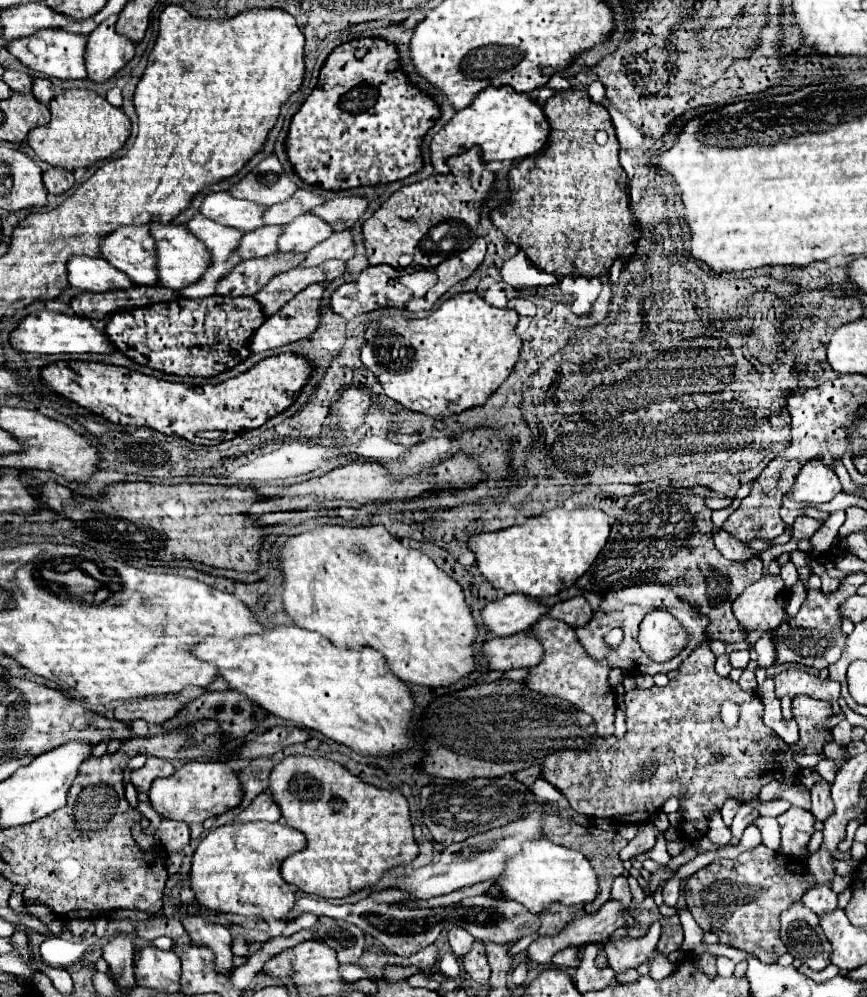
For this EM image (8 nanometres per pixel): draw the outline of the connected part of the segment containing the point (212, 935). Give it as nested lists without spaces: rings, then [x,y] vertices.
[[[187,918],[183,926],[193,942],[205,942],[211,948],[211,952],[215,954],[217,972],[229,974],[235,968],[233,952],[231,952],[233,938],[223,924],[207,922],[203,918]]]

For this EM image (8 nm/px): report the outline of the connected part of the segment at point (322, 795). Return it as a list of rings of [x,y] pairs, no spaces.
[[[289,756],[277,764],[269,776],[269,794],[281,808],[285,824],[303,832],[307,846],[281,864],[281,876],[287,884],[321,898],[343,898],[355,890],[375,884],[387,868],[409,864],[417,854],[413,828],[409,822],[409,804],[397,790],[381,790],[365,784],[347,768],[333,760],[311,756]]]

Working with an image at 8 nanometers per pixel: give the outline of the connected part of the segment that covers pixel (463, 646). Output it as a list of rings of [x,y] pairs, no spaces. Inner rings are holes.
[[[319,524],[307,532],[289,536],[287,542],[279,548],[279,560],[281,560],[281,572],[283,572],[283,608],[287,612],[287,616],[293,620],[295,626],[305,628],[305,630],[315,630],[323,636],[327,636],[335,646],[339,648],[361,648],[361,646],[371,646],[377,652],[381,652],[387,660],[387,668],[409,688],[409,684],[421,684],[421,686],[449,686],[453,682],[457,682],[459,678],[467,676],[469,672],[475,670],[475,652],[471,648],[475,636],[477,636],[477,628],[475,628],[475,620],[471,616],[469,606],[465,604],[465,596],[461,586],[447,576],[441,568],[437,568],[437,564],[425,556],[423,552],[405,546],[401,540],[393,538],[387,528],[383,524],[375,524],[375,526],[345,526],[345,524]]]

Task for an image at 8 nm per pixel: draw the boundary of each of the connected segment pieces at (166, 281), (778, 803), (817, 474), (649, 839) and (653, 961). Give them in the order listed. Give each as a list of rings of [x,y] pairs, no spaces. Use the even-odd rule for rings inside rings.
[[[149,222],[149,232],[155,240],[155,270],[157,270],[157,284],[165,288],[183,288],[183,284],[193,284],[203,274],[203,264],[207,264],[207,250],[199,240],[193,240],[193,236],[187,232],[187,228],[177,224],[161,224],[161,222]]]
[[[777,799],[763,802],[765,806],[765,816],[776,818],[779,816],[779,812],[785,812],[789,808],[789,802],[785,802],[784,799]]]
[[[817,460],[805,464],[797,478],[793,480],[791,490],[785,494],[795,502],[809,502],[809,504],[823,504],[835,498],[841,492],[841,484],[835,472],[823,468]]]
[[[649,824],[639,826],[637,836],[627,842],[627,846],[619,852],[619,858],[621,858],[621,860],[631,860],[631,858],[635,858],[637,854],[643,854],[643,852],[651,850],[651,848],[655,846],[657,832],[659,832],[659,830],[657,830],[655,826],[649,826]]]
[[[655,952],[655,956],[649,958],[647,964],[649,964],[649,974],[655,980],[657,978],[663,978],[663,976],[669,976],[673,972],[673,968],[675,968],[675,964],[667,956],[663,956],[661,952]]]

